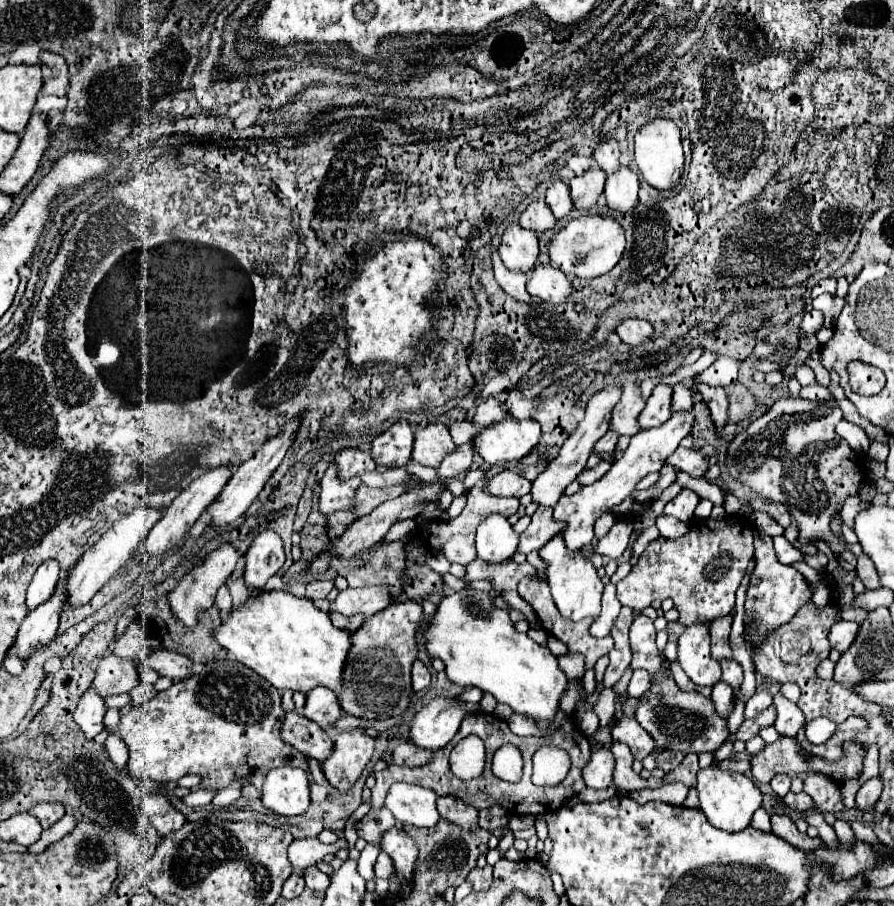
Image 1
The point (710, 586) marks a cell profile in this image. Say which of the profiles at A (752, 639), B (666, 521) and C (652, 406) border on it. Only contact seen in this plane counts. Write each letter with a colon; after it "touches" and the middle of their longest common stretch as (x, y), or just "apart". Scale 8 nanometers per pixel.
A: touches (754, 544)
B: touches (678, 536)
C: apart

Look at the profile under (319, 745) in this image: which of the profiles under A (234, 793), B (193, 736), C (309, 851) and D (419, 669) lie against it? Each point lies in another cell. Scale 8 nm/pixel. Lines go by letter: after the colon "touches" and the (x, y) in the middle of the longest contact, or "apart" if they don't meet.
A: apart
B: touches (287, 743)
C: apart
D: apart

